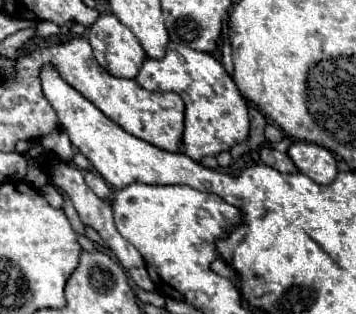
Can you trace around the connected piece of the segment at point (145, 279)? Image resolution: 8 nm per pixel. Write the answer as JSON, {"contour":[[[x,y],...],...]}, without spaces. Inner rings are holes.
{"contour":[[[145,267],[129,269],[129,275],[131,275],[131,279],[135,281],[135,285],[139,285],[141,289],[145,289],[145,291],[153,291],[153,289],[155,289],[155,285],[153,285],[153,281],[149,279],[149,273],[147,273]]]}

